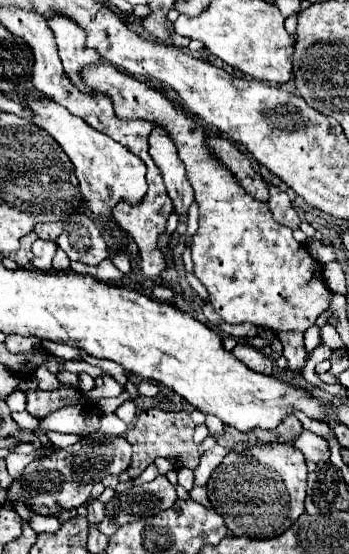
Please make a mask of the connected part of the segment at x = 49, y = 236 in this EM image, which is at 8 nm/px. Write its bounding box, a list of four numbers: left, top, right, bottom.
[35,222,63,240]

